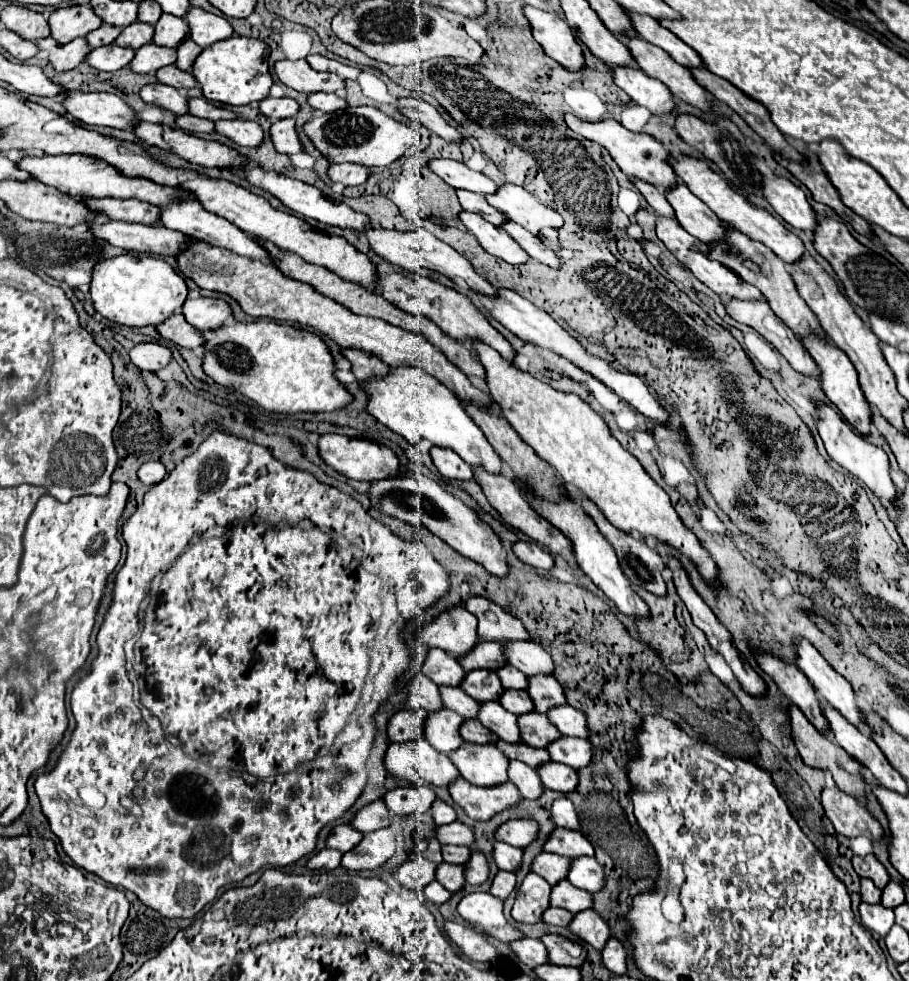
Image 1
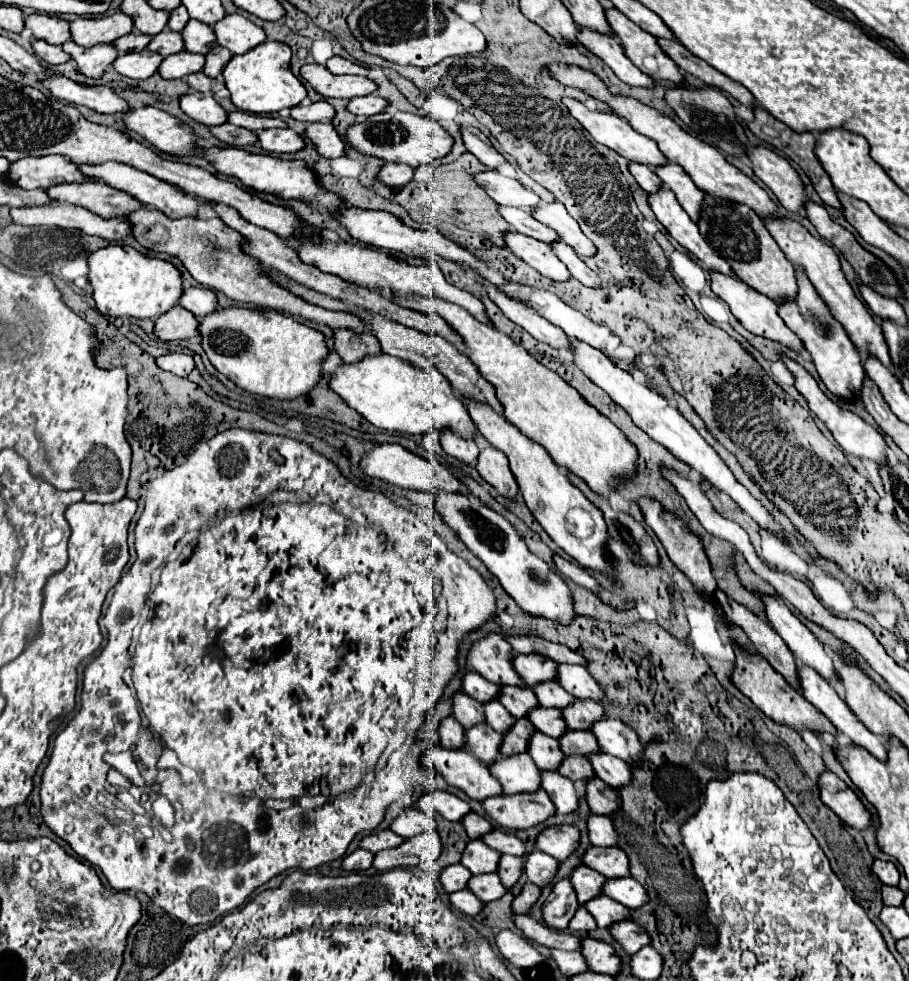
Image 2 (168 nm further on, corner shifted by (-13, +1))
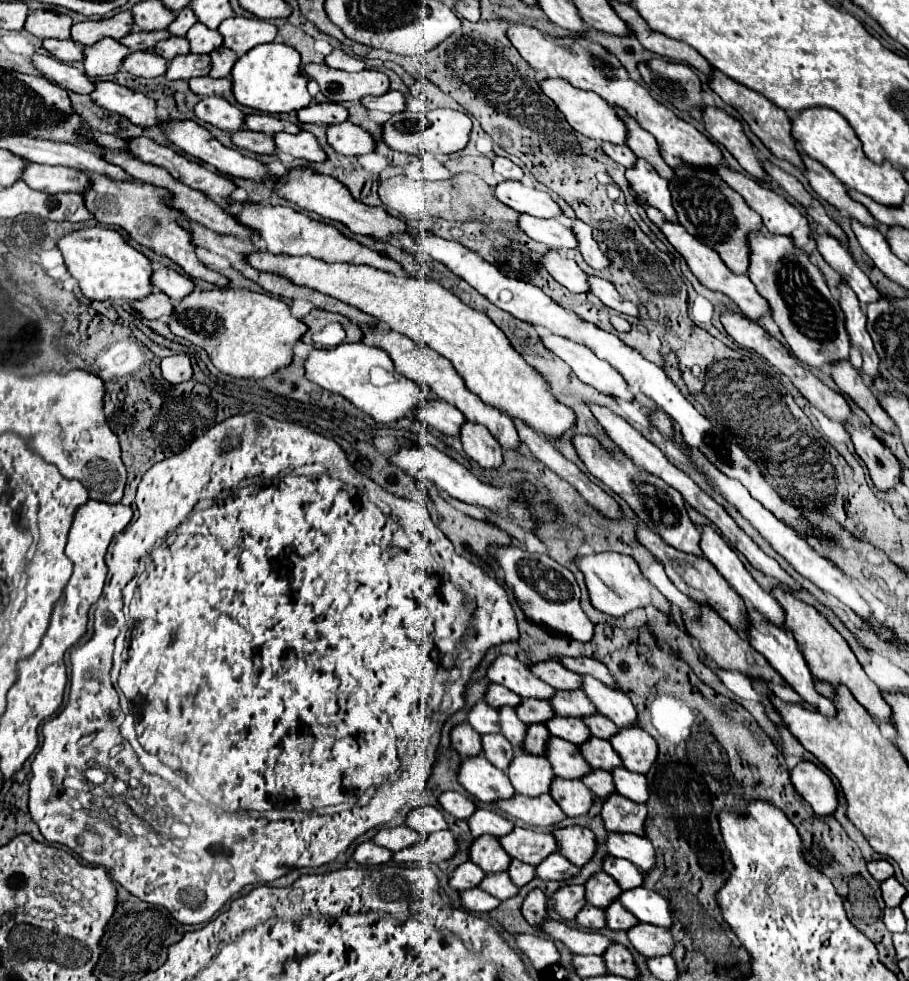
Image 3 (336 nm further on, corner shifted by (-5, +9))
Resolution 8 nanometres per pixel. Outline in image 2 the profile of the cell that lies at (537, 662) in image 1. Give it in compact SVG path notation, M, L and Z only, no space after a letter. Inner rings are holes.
M556 664L556 682L576 698L592 698L598 702L604 696L588 670L578 664Z

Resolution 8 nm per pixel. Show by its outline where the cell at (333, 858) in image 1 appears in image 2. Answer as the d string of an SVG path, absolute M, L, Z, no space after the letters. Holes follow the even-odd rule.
M358 848L352 854L348 854L348 856L342 858L342 868L350 870L350 872L352 870L368 870L372 866L372 856L374 856L372 852Z

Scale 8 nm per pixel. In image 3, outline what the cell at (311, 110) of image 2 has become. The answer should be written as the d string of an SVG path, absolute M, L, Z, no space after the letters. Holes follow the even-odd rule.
M324 102L324 104L310 104L304 110L298 110L298 120L302 124L324 124L324 126L332 126L332 124L340 124L348 120L348 110L342 104L332 104L332 102Z

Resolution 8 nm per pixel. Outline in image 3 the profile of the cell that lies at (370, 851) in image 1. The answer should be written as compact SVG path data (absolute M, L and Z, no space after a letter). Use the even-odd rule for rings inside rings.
M450 830L434 832L424 842L394 852L396 862L446 862L458 852L458 840Z

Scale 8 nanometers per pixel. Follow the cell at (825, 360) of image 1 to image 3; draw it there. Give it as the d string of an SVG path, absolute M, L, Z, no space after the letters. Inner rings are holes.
M766 230L750 232L748 248L750 248L748 276L754 282L760 296L766 298L766 302L770 306L770 316L778 324L782 336L786 338L786 344L796 354L796 358L800 358L802 362L816 366L816 368L822 368L822 366L838 362L838 360L846 360L848 350L850 350L850 340L848 340L848 332L844 328L844 314L840 310L838 300L828 290L824 274L818 270L816 264L810 262L810 256L804 250L796 248L792 238L782 236L782 234L772 234Z

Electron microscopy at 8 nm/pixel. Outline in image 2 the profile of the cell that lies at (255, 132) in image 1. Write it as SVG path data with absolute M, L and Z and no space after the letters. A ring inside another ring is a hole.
M290 128L258 130L256 136L266 152L298 152L304 146L302 136Z

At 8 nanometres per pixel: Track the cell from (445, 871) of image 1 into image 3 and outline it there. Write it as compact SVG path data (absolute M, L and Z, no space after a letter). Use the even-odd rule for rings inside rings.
M506 872L488 874L484 878L484 882L480 884L480 890L496 896L498 900L508 900L508 898L512 898L512 896L518 894L518 886L514 886L514 882L508 878Z

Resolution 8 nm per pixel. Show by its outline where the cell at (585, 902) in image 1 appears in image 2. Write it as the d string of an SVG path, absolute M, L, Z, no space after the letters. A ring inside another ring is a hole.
M608 896L592 898L592 902L586 902L584 908L596 918L598 928L608 928L614 922L628 918L628 910L620 902L608 898Z

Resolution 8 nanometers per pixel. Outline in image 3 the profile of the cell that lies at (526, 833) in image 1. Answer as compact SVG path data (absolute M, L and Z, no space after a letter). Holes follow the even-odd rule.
M568 826L562 830L554 830L554 836L558 838L560 854L566 856L576 866L586 866L594 852L596 852L596 836L592 830L582 826Z

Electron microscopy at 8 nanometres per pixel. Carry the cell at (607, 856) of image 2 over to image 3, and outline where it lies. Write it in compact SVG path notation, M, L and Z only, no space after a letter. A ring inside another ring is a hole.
M608 856L604 860L604 872L608 876L612 876L622 890L632 890L636 886L644 884L644 876L640 870L636 870L636 866L632 866L632 862L622 860L622 858L612 858Z

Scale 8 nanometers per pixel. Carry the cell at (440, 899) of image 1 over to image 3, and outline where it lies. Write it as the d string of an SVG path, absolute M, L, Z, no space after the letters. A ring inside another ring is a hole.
M480 888L460 892L460 900L468 910L474 910L474 912L490 912L502 904L498 898L490 896L488 892L482 892Z

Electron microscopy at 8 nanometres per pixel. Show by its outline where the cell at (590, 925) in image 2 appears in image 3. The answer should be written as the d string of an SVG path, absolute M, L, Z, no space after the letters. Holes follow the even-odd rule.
M588 904L582 908L582 912L576 916L578 924L584 928L592 928L592 930L602 930L606 928L606 918L604 918L604 910Z

